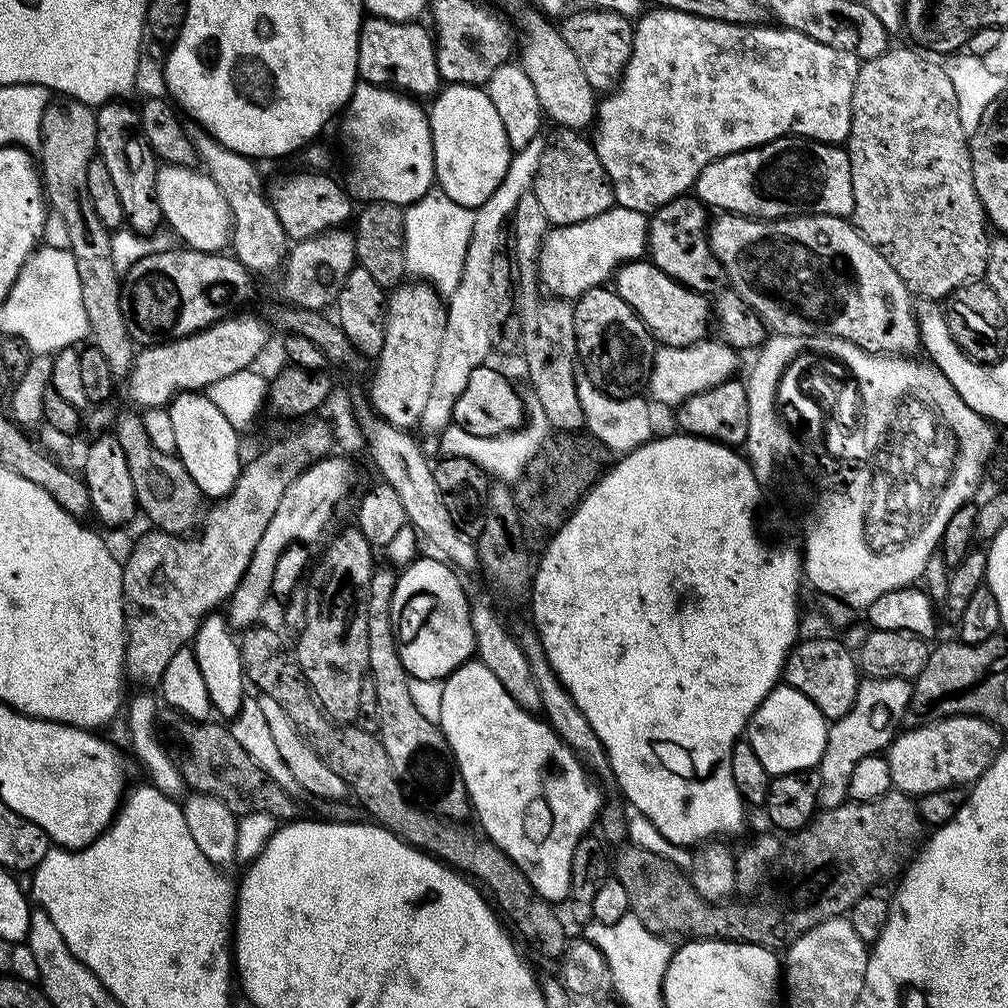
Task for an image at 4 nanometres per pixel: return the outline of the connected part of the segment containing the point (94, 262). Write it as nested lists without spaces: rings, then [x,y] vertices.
[[[56,98],[48,103],[42,116],[42,130],[40,131],[40,146],[38,149],[38,171],[42,181],[42,187],[47,203],[55,212],[55,215],[66,222],[66,230],[70,233],[70,246],[68,250],[74,256],[75,265],[78,268],[78,277],[82,288],[82,301],[86,308],[86,318],[89,319],[91,343],[106,357],[106,363],[110,366],[110,374],[117,378],[127,377],[132,370],[132,364],[136,360],[138,351],[127,326],[124,324],[124,315],[120,305],[121,275],[114,266],[114,258],[111,257],[111,240],[113,233],[102,222],[98,222],[98,214],[94,210],[94,202],[90,202],[90,189],[86,187],[86,170],[96,155],[96,114],[93,105],[84,104],[81,100],[71,98]]]

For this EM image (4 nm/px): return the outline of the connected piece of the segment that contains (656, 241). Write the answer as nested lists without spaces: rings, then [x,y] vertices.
[[[685,194],[666,202],[648,216],[647,259],[662,274],[676,280],[682,286],[701,294],[715,294],[725,287],[724,268],[716,261],[708,244],[710,212],[695,195]]]

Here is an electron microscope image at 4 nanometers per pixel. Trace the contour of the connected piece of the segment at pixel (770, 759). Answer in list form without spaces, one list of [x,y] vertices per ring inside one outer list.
[[[781,683],[771,688],[754,710],[748,721],[746,739],[754,754],[758,754],[762,766],[766,766],[769,777],[781,776],[787,772],[806,772],[819,765],[826,746],[828,726],[829,721],[825,720],[818,706],[806,698],[806,694]]]

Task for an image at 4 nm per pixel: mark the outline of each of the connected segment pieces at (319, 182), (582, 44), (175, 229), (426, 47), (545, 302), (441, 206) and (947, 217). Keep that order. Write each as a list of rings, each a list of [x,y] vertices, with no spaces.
[[[324,170],[303,171],[280,176],[266,188],[274,214],[278,214],[278,222],[282,222],[282,230],[292,242],[314,238],[323,232],[347,225],[347,220],[351,221],[354,216],[354,200],[343,183],[340,185],[334,177],[327,176],[329,173]]]
[[[601,8],[573,10],[563,17],[559,25],[562,38],[566,38],[570,50],[574,50],[586,79],[597,93],[607,93],[620,83],[620,76],[632,53],[633,27],[633,21],[629,17],[617,12],[607,12]]]
[[[161,163],[156,169],[156,197],[158,198],[158,206],[162,206],[162,214],[164,215],[164,224],[170,229],[173,235],[176,236],[177,241],[181,245],[193,248],[199,252],[220,252],[221,250],[227,249],[230,244],[230,237],[232,235],[232,211],[230,206],[226,202],[226,198],[222,194],[222,190],[218,190],[218,186],[208,176],[207,171],[199,170],[196,172],[195,167],[181,168],[179,164],[166,164]]]
[[[369,15],[360,25],[359,79],[366,84],[376,84],[379,88],[394,88],[413,98],[435,97],[442,87],[436,61],[436,41],[433,33],[422,25],[420,22],[395,24],[386,18]]]
[[[530,191],[526,194],[522,194],[522,198],[518,198],[518,206],[514,206],[510,221],[510,240],[512,236],[512,244],[516,247],[516,260],[514,256],[514,272],[516,268],[516,280],[520,283],[520,340],[518,336],[518,344],[521,344],[521,346],[524,347],[524,368],[528,371],[529,382],[532,383],[531,395],[538,402],[538,406],[542,406],[542,410],[546,414],[549,425],[551,425],[556,432],[579,432],[585,427],[585,423],[584,415],[582,414],[582,406],[581,403],[578,402],[578,386],[576,385],[578,379],[578,358],[576,355],[576,339],[574,338],[574,314],[572,313],[572,304],[569,303],[567,299],[561,298],[555,294],[545,294],[542,291],[541,285],[538,283],[538,261],[540,258],[540,247],[546,238],[549,227],[550,225],[548,219],[546,218],[546,214],[542,211],[542,206],[538,203],[538,198],[534,195],[534,193]]]
[[[433,190],[403,209],[405,266],[409,273],[427,282],[441,294],[451,294],[462,278],[462,262],[466,262],[466,246],[470,246],[470,230],[474,230],[474,211],[458,206],[447,194]]]
[[[889,47],[888,51],[878,54],[878,58],[863,61],[856,75],[852,95],[852,121],[846,141],[846,151],[850,158],[850,178],[854,190],[854,210],[850,220],[860,231],[862,238],[866,238],[866,242],[870,242],[870,246],[874,246],[878,254],[882,254],[882,258],[886,258],[886,262],[894,266],[898,278],[902,278],[902,282],[913,297],[924,302],[940,302],[954,290],[958,290],[966,283],[979,281],[987,273],[990,224],[985,217],[982,202],[974,190],[972,155],[968,149],[970,136],[962,130],[962,118],[958,118],[958,98],[954,94],[954,82],[950,82],[950,74],[943,63],[935,64],[934,61],[927,60],[932,58],[923,51],[912,48]]]

